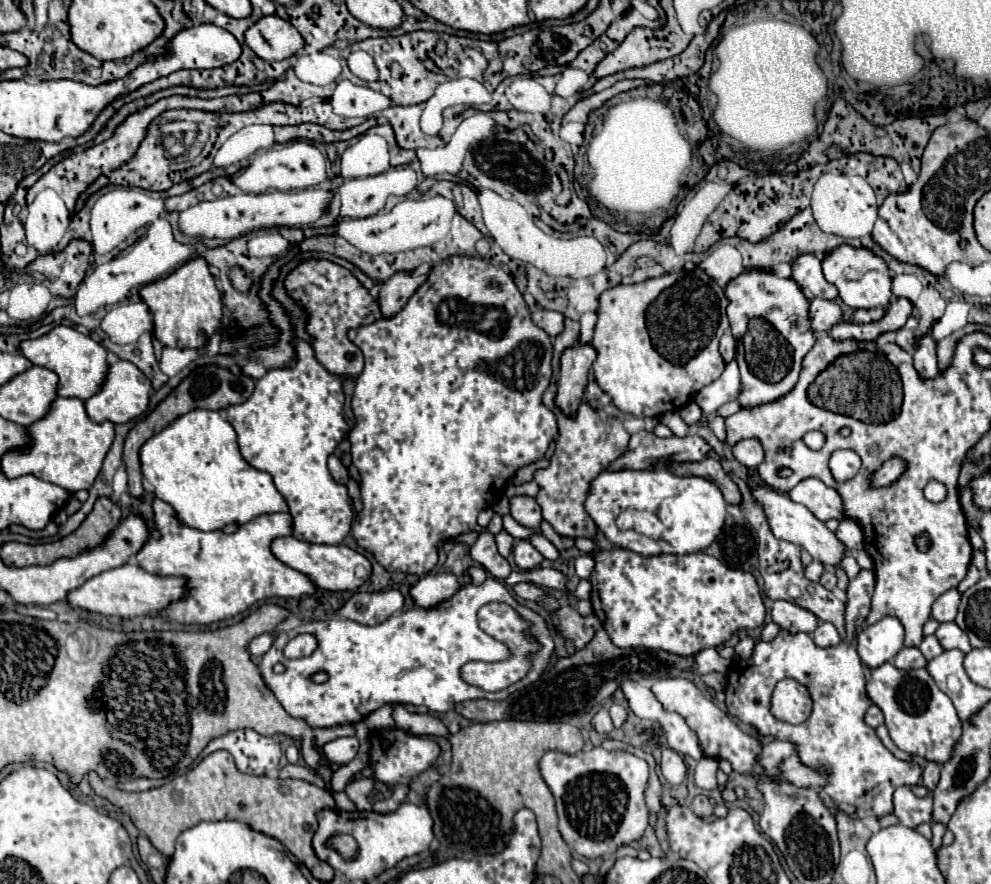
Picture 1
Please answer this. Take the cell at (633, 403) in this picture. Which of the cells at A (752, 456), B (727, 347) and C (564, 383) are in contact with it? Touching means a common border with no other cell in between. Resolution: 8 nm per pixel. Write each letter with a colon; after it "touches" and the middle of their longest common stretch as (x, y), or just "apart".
A: apart
B: touches (718, 348)
C: touches (595, 356)

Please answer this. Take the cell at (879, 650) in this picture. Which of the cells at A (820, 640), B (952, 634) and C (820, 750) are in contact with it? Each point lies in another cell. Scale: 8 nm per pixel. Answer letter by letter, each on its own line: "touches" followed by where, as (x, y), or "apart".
A: apart
B: apart
C: touches (856, 647)

